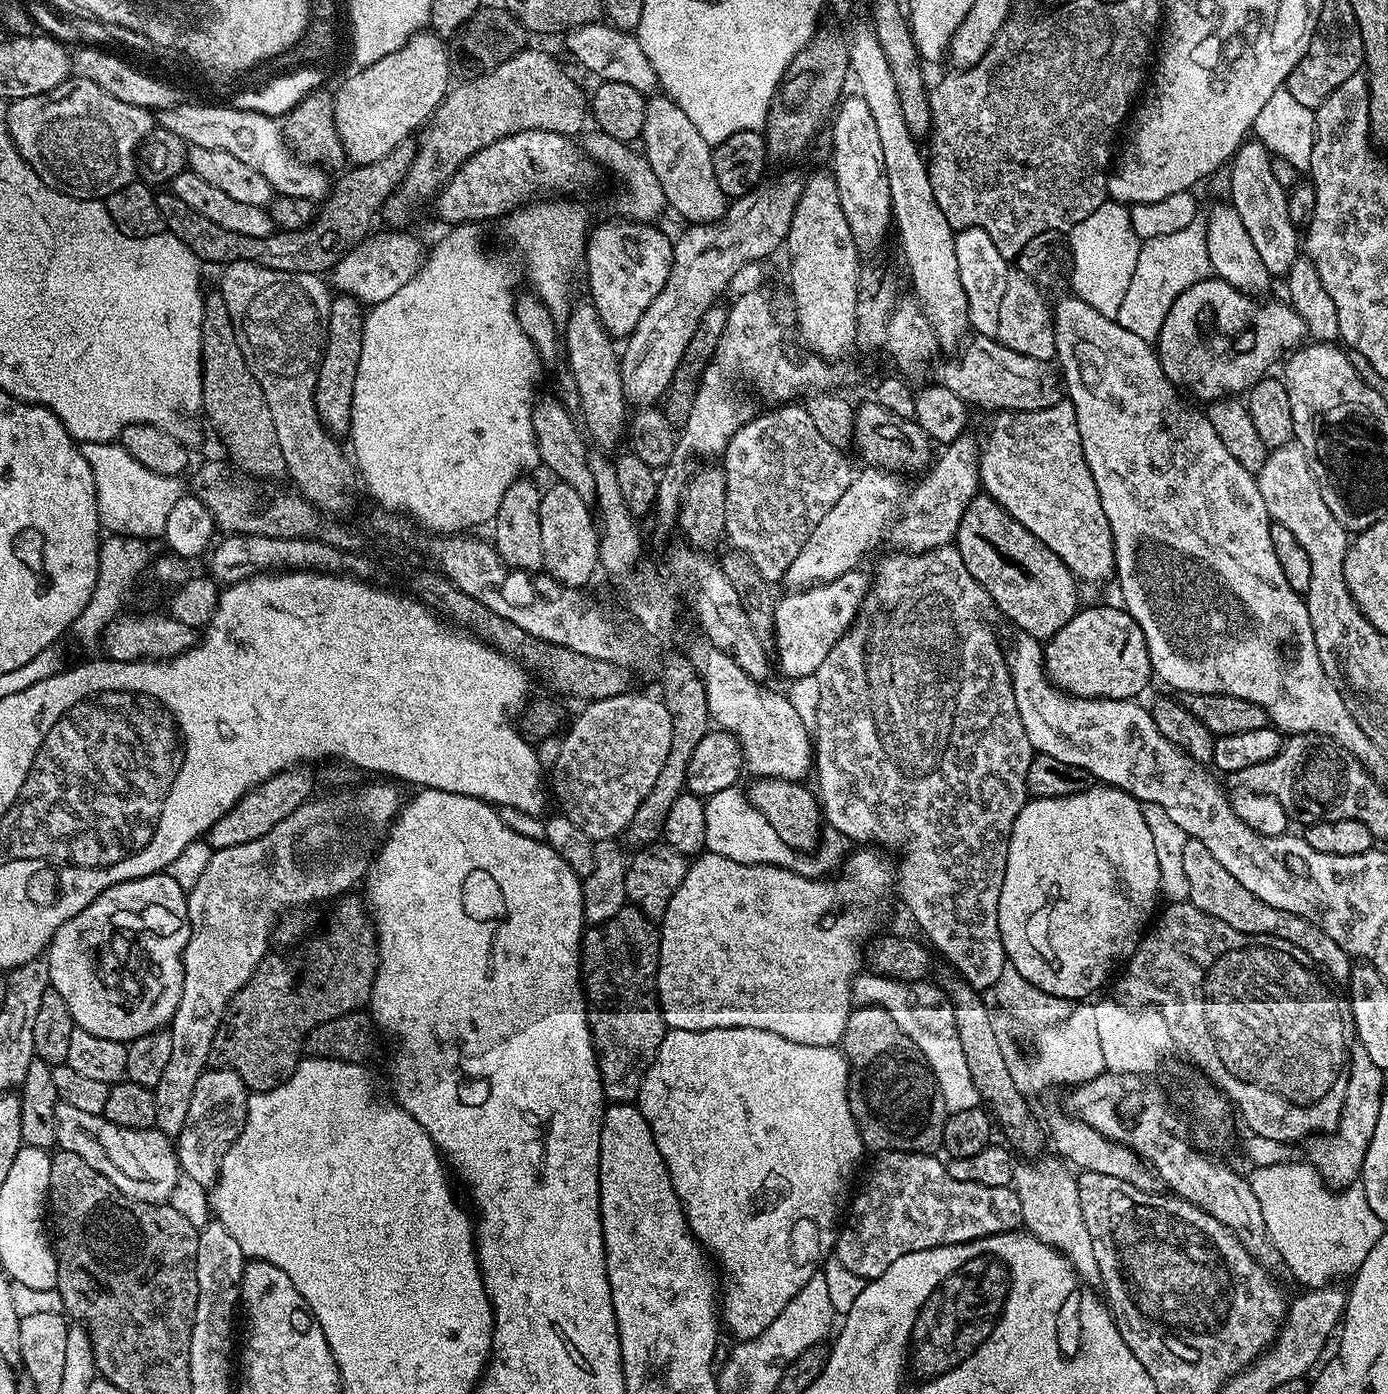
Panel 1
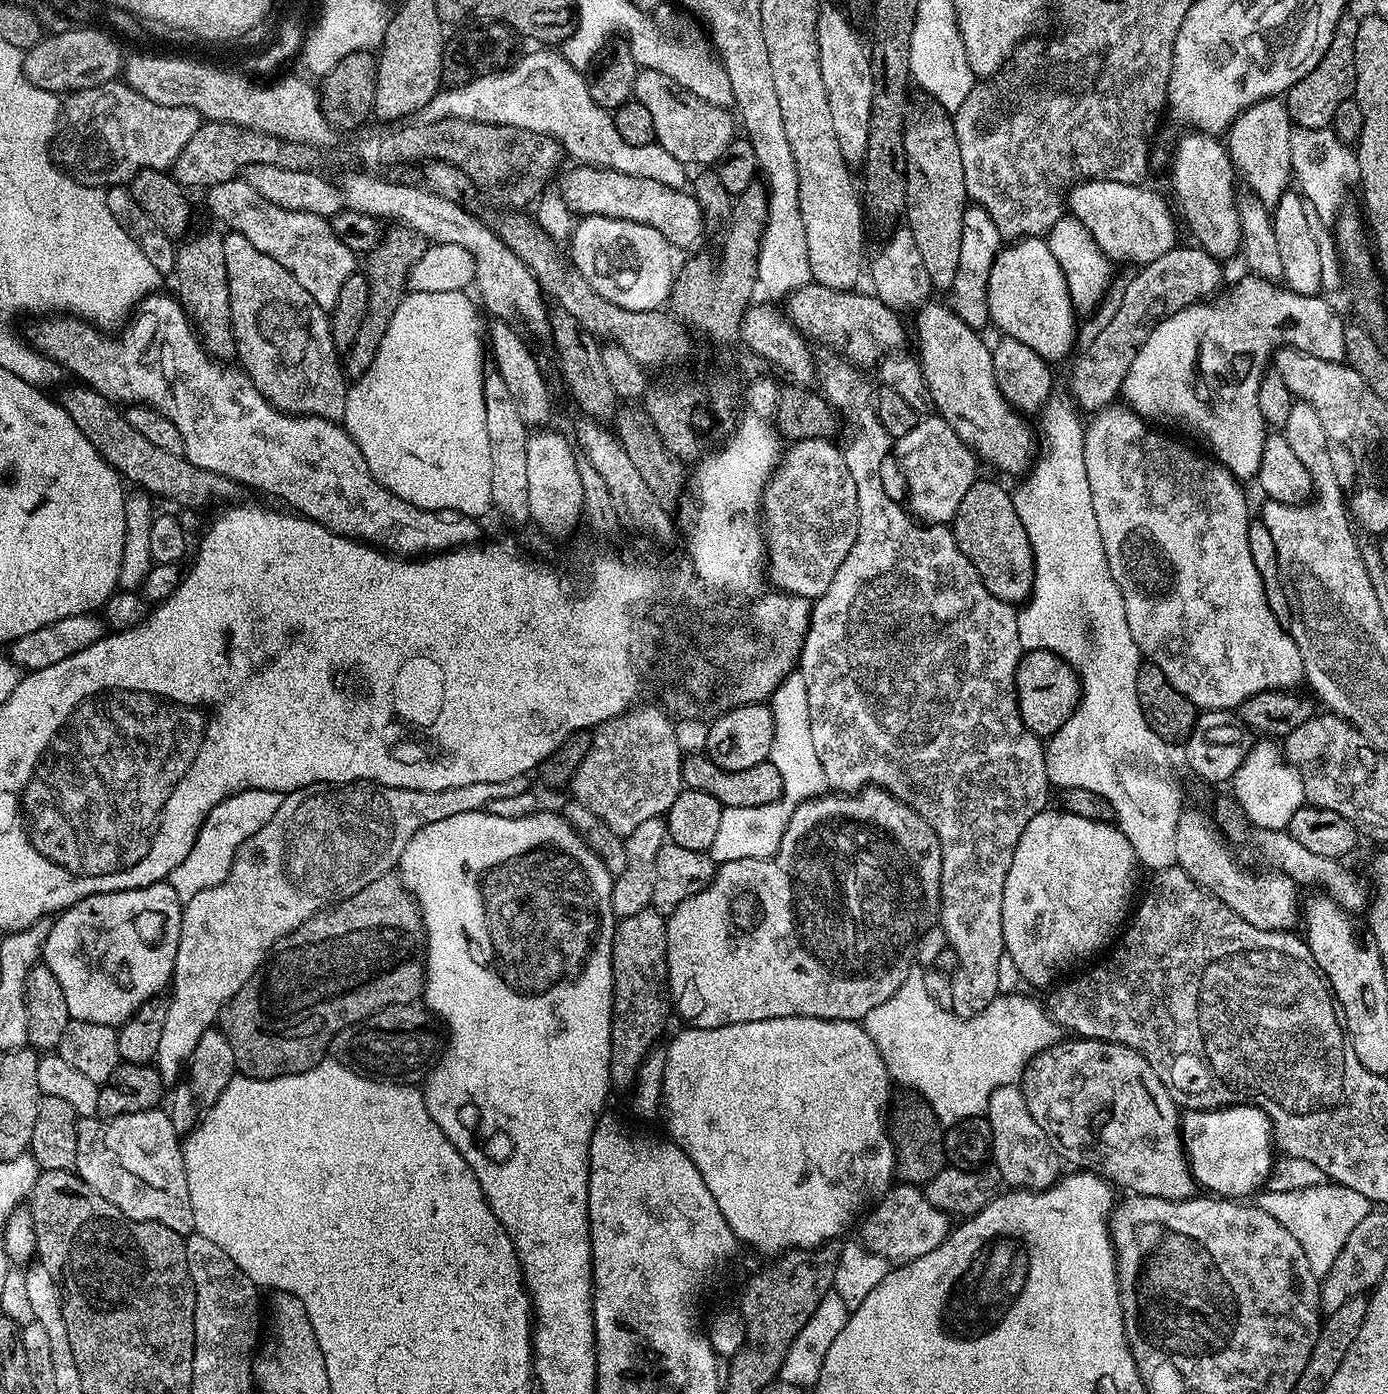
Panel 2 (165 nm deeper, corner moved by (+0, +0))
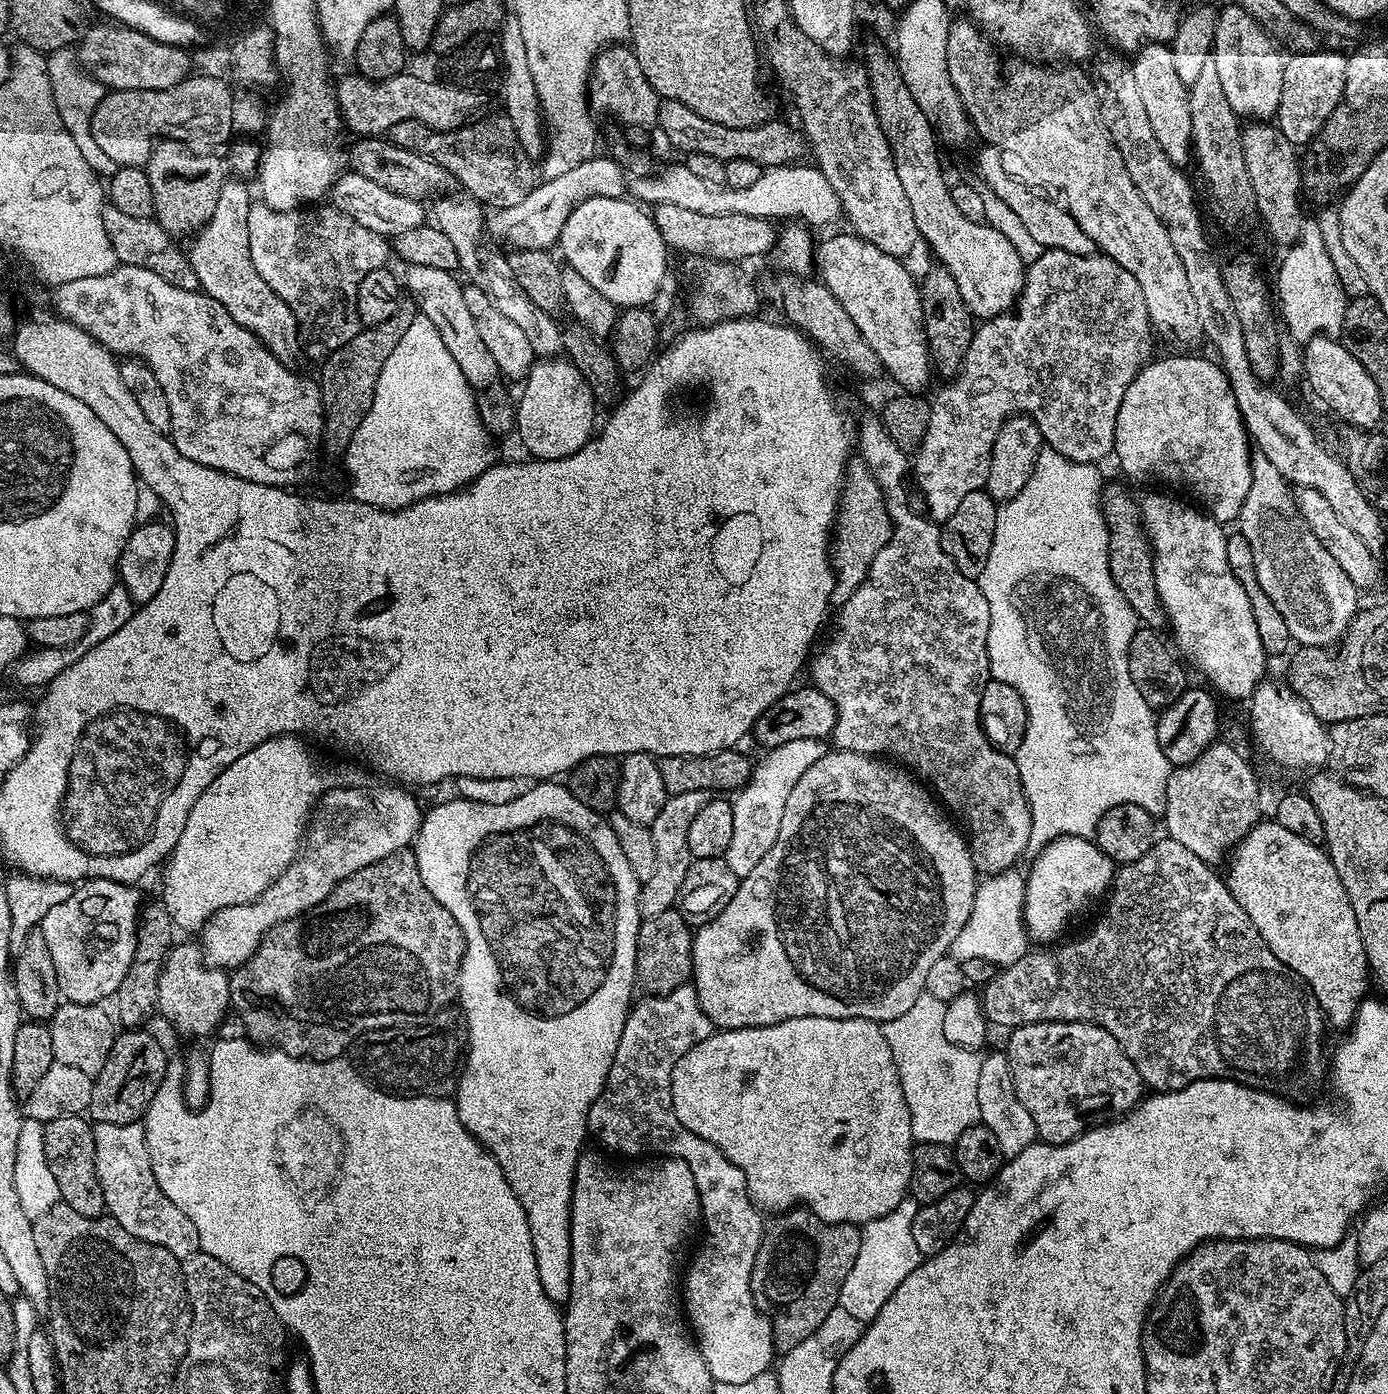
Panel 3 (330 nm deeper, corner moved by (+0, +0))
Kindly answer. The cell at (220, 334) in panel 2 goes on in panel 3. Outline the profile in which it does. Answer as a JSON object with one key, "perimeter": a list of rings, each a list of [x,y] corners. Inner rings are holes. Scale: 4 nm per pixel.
{"perimeter":[[[164,138],[153,147],[150,158],[147,164],[143,165],[143,169],[150,178],[152,212],[155,220],[162,226],[162,230],[166,230],[168,235],[173,238],[181,238],[180,236],[188,238],[199,232],[201,226],[210,218],[210,214],[214,214],[214,205],[218,202],[218,194],[226,179],[226,168],[221,157],[219,160],[216,154],[196,152],[187,144],[171,138]]]}

